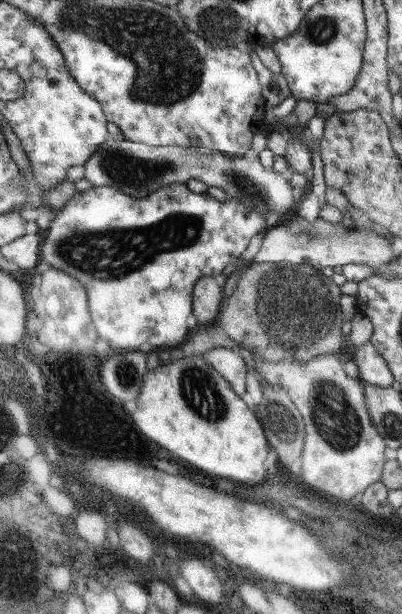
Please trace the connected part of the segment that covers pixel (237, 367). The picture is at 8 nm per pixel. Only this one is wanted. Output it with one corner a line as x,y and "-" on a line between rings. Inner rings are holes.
216,348
204,354
204,359
207,359
208,364
217,370
227,379
231,388
240,393
240,397
250,399
250,394
246,391
247,368
244,359
240,357
236,350
225,348

